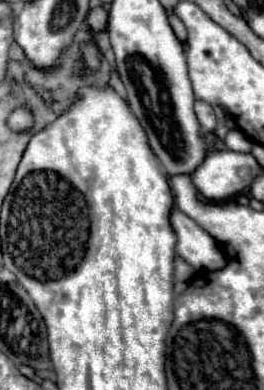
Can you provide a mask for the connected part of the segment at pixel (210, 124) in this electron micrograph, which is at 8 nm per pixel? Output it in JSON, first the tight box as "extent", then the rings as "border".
{"extent":[195,102,217,134],"border":[[[195,102],[195,114],[197,114],[197,120],[199,120],[199,126],[201,126],[201,132],[203,134],[209,134],[215,130],[215,124],[217,124],[217,118],[211,110],[211,106],[207,106],[205,102]]]}

